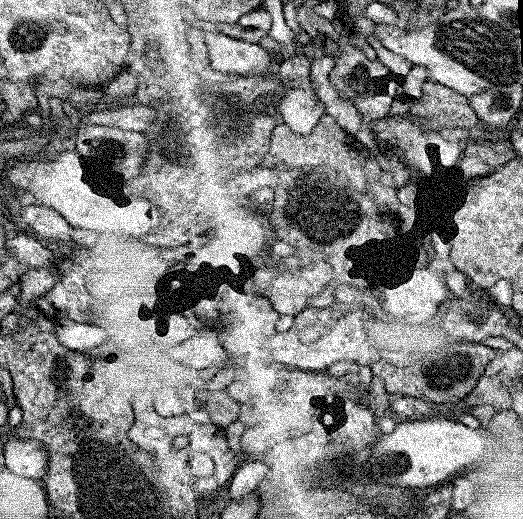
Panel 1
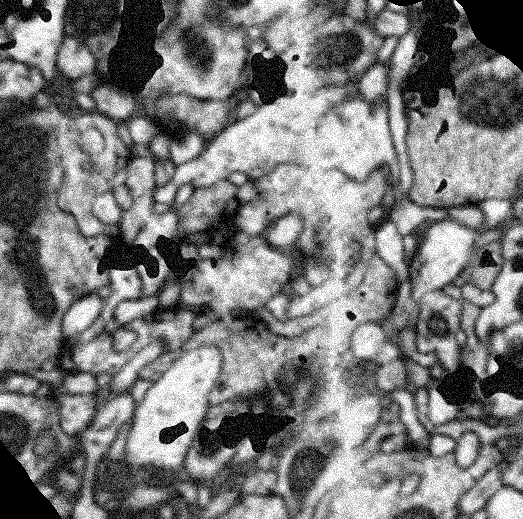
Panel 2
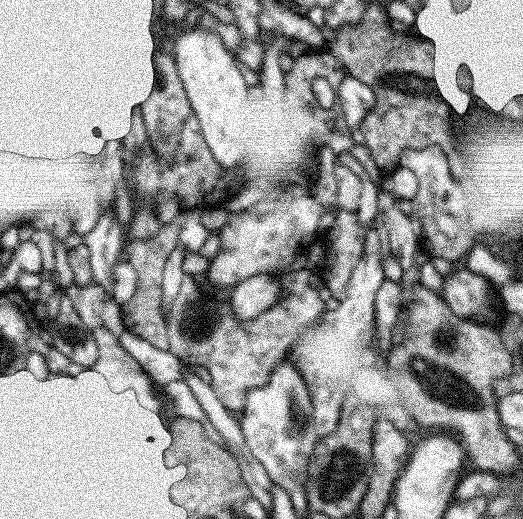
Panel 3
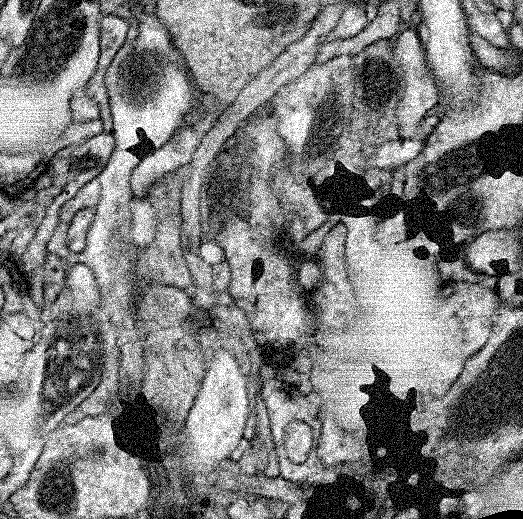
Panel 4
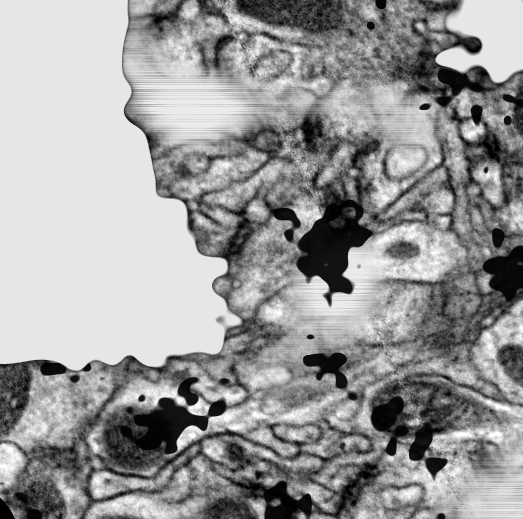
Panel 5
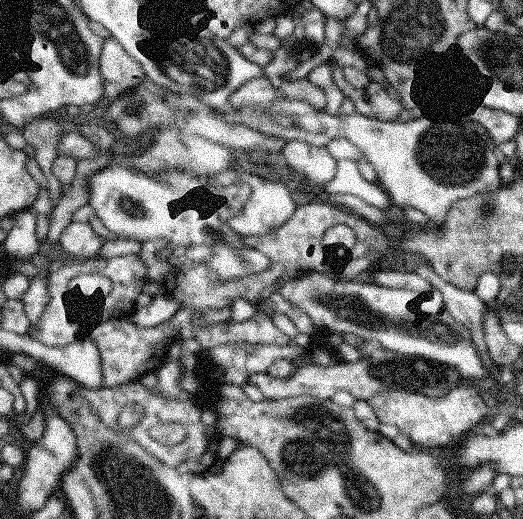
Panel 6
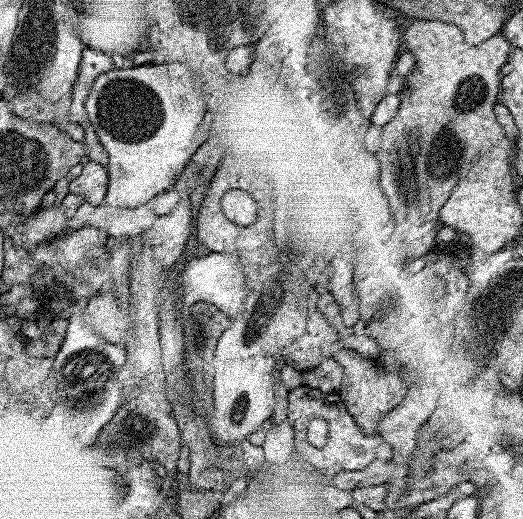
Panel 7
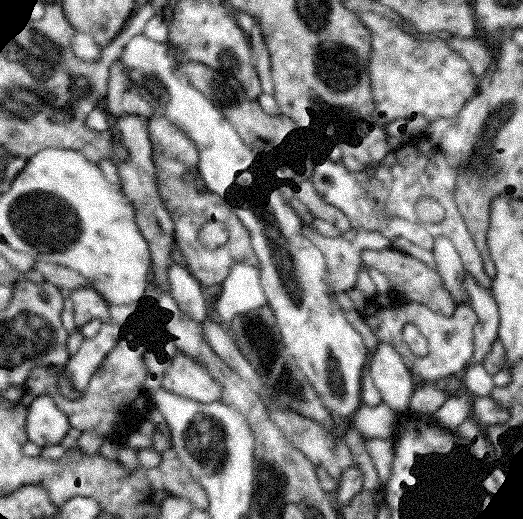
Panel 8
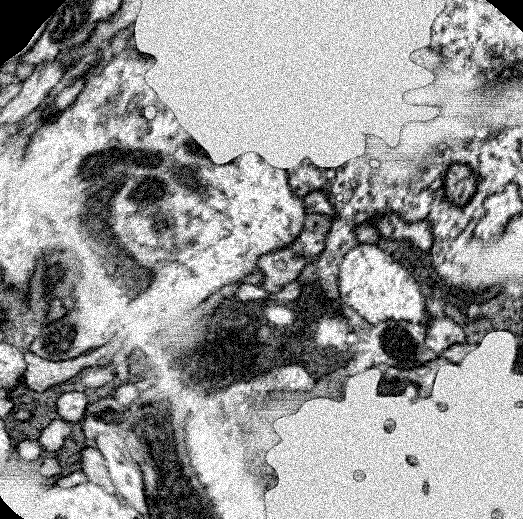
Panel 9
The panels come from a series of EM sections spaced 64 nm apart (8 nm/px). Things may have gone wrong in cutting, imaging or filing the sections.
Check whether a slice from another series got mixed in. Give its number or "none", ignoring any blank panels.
9

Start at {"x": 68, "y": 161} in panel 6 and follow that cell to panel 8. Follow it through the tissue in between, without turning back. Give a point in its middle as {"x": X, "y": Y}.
{"x": 352, "y": 480}

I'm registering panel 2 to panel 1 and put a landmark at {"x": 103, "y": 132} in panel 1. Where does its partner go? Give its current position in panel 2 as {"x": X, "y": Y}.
{"x": 216, "y": 463}

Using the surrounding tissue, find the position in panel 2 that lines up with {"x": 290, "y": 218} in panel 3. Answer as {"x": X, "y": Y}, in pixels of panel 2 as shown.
{"x": 218, "y": 277}

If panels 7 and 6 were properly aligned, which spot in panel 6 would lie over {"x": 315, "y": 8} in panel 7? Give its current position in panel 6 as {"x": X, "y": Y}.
{"x": 475, "y": 378}

